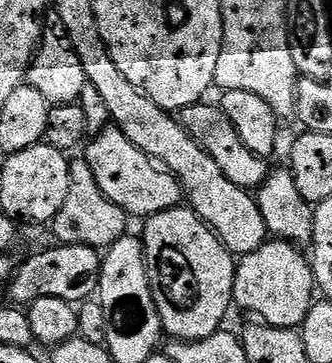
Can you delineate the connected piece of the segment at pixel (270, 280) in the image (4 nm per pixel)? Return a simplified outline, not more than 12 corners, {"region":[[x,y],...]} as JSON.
{"region":[[288,240],[240,255],[233,301],[297,328],[313,263]]}

